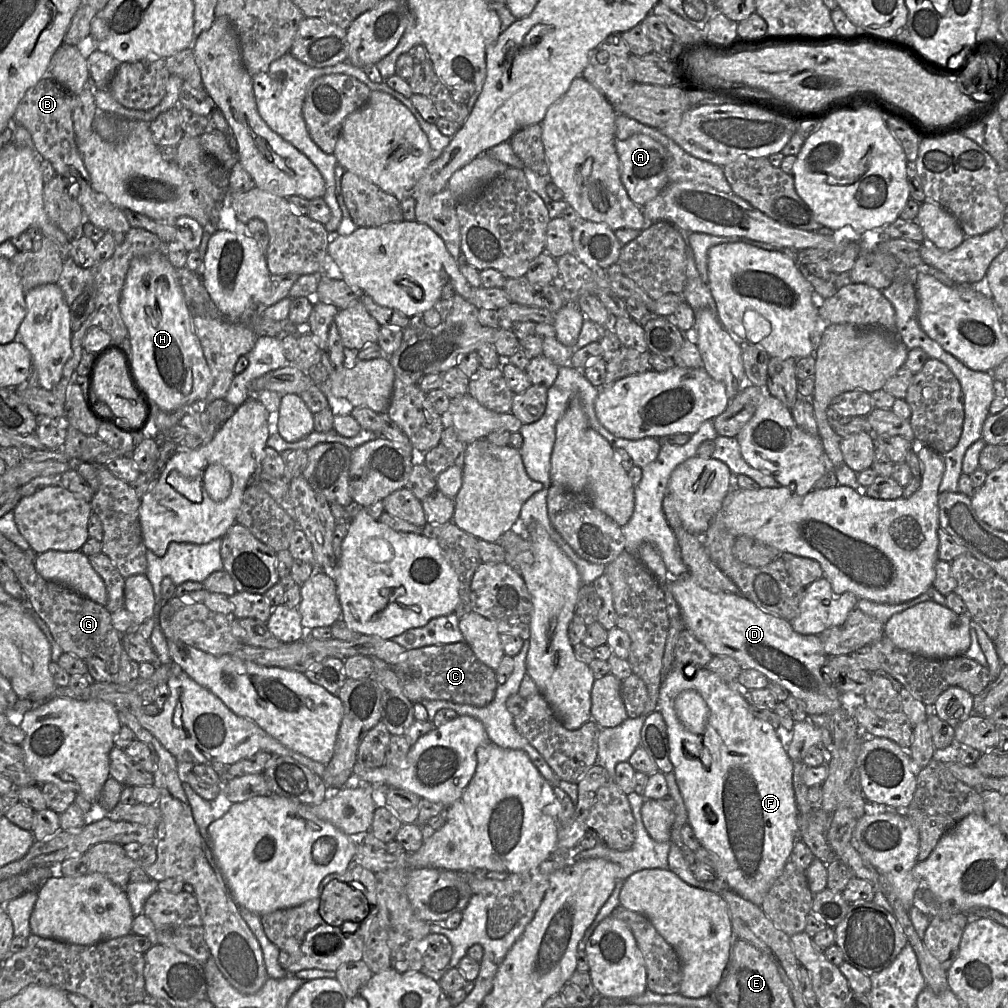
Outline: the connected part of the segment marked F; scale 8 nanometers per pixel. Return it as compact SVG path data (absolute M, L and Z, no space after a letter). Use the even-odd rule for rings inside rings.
M674 662L673 667L663 678L659 689L657 711L662 714L662 717L667 726L668 742L669 742L669 758L673 764L673 773L675 774L676 781L682 797L684 799L687 814L688 823L691 825L695 836L699 840L702 847L710 851L716 860L716 877L724 881L732 891L736 892L743 899L750 901L759 907L764 900L765 895L772 887L777 878L782 874L786 863L789 861L790 854L793 846L798 839L798 807L795 799L795 793L793 789L793 761L787 753L787 749L783 746L779 739L776 729L770 726L765 721L757 718L750 710L747 692L737 683L727 683L715 673L708 670L706 667L697 667L695 674L692 678L688 677L683 669L686 665ZM685 690L695 690L704 699L706 705L709 708L709 717L705 726L705 730L702 734L694 734L688 731L682 723L679 721L675 711L675 699Z

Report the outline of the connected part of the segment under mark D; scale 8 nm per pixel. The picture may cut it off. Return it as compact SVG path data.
M688 576L674 577L669 580L669 588L681 613L685 628L702 642L713 655L727 655L734 658L742 667L758 670L794 697L805 703L807 715L823 714L839 709L841 693L828 684L821 673L821 667L828 658L818 635L802 635L794 631L791 623L770 614L756 606L741 594L731 594L710 590L699 586Z

